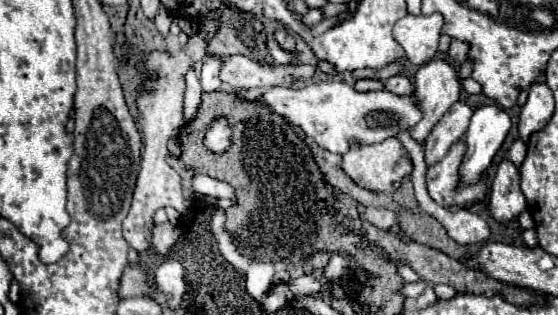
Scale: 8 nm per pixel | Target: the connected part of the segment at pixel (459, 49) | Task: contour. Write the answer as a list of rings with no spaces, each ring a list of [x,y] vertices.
[[[451,40],[451,46],[449,46],[449,60],[455,62],[455,64],[461,64],[467,60],[467,50],[469,46],[465,42],[459,42],[459,40]]]

